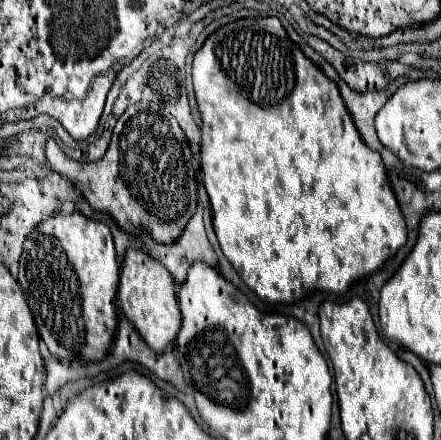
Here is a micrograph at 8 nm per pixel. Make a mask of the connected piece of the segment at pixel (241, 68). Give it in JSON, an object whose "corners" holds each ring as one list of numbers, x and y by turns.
{"corners":[[265,17,237,19,237,21,233,21,233,23,227,23,227,25,219,27,215,33,211,33,211,35,207,37,207,41,203,43,203,47,201,47,201,49,195,53,195,57,193,57,193,87,195,87,195,99,197,99,197,107,199,107,199,115,201,115,201,133,203,133,203,137,201,137,201,169,203,169,205,189,207,189,207,195,209,195,209,201,211,201,211,209,213,209,213,229,215,229,215,233,217,233,219,245,221,245,225,257,229,259,229,263,231,263,231,265,235,267,235,271,241,275,241,279,245,281,245,285,247,285,251,291,255,291,263,301,267,301,267,303,295,303,295,301,299,301,307,291,315,291,315,289,319,289,319,291,329,291,329,293,337,293,337,295,339,295,339,293,343,293,353,281,357,281,357,279,361,279,361,277,367,277,367,275,371,275,373,271,377,271,377,269,379,269,387,259,391,259,391,257,397,253,397,249,407,241,405,221,403,221,401,209,399,209,399,205,397,205,397,199,395,199,395,195,393,195,393,189,391,189,391,185,387,183,387,175,385,175,383,161,379,159,379,155,377,155,375,151,371,151,371,149,363,143,363,139,361,139,361,135,359,135,359,131,357,131,357,127,355,127,355,123,353,123,353,119,351,119,351,115,349,115,345,103,343,103,343,99,341,99,341,93,337,91,337,85,335,85,333,81,329,81,329,79,325,77,325,73,323,73,313,61,309,61,305,55,301,55,299,47,289,39,287,31,283,29,283,25,281,25,281,21,279,21,277,17,267,17,267,19,265,19]]}

